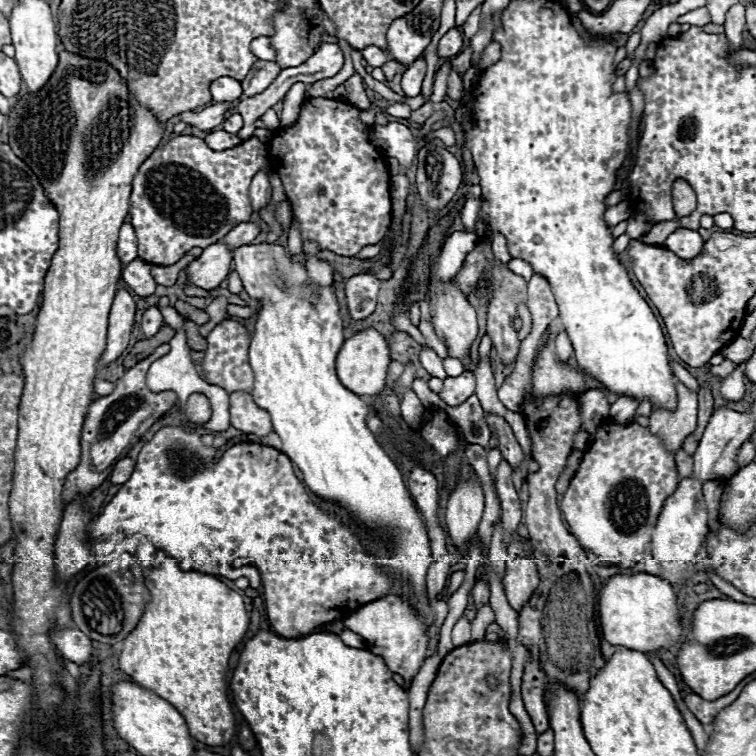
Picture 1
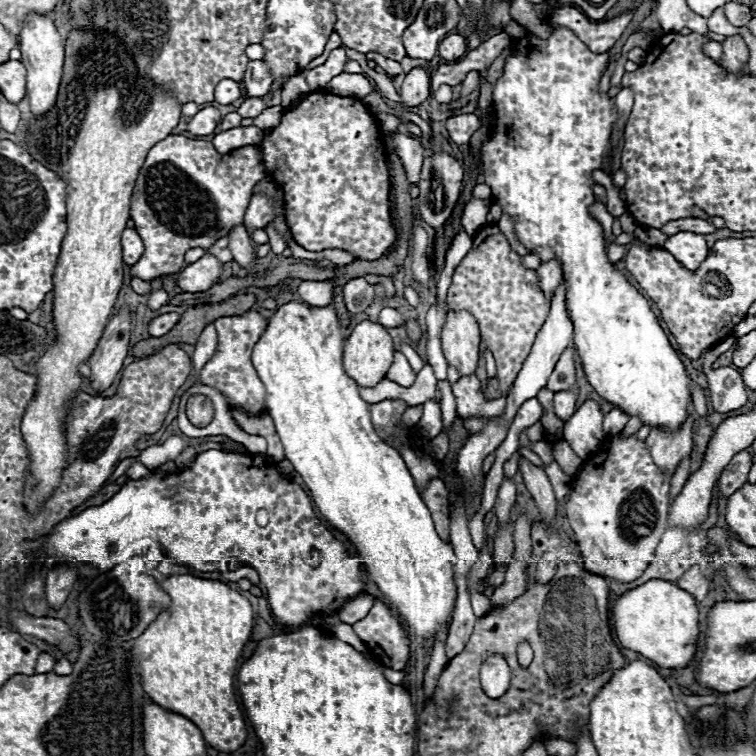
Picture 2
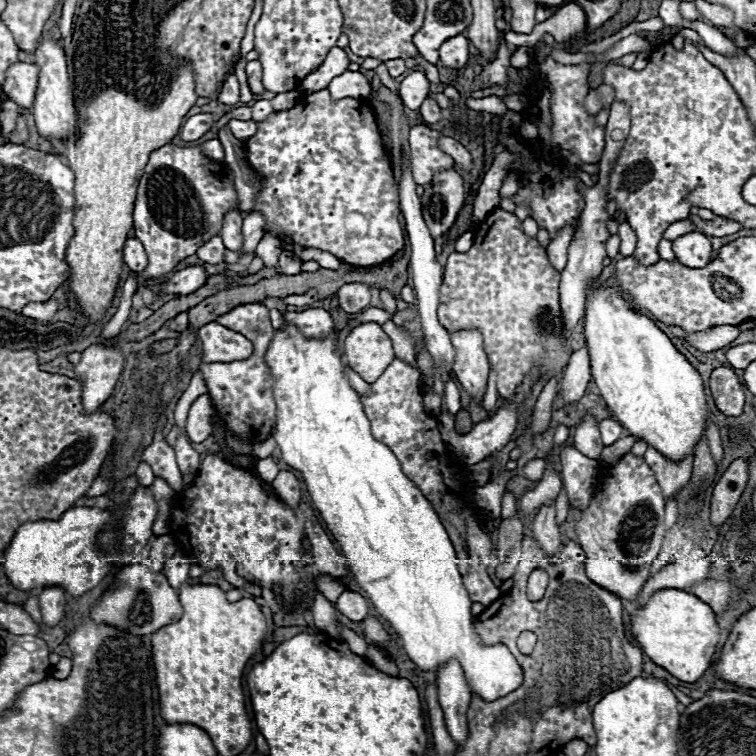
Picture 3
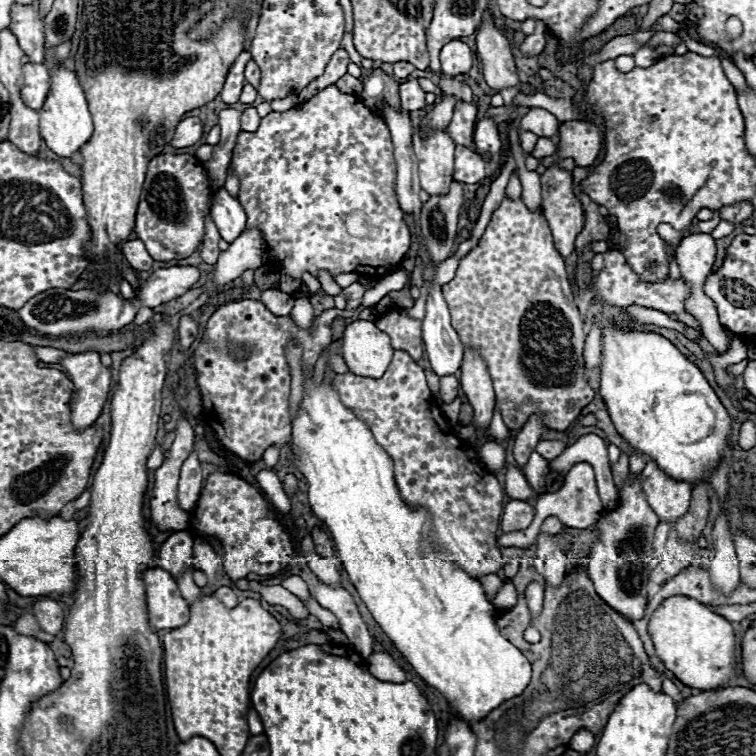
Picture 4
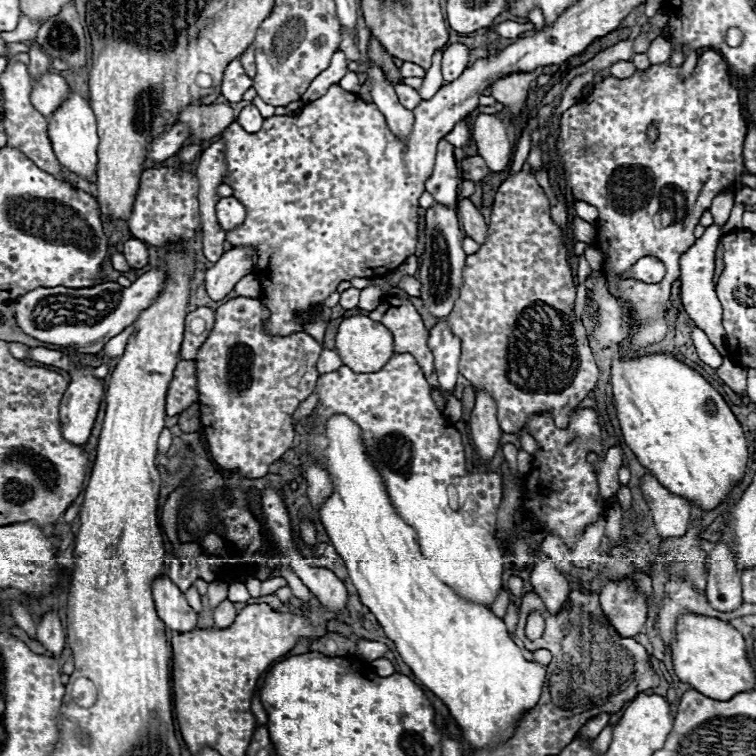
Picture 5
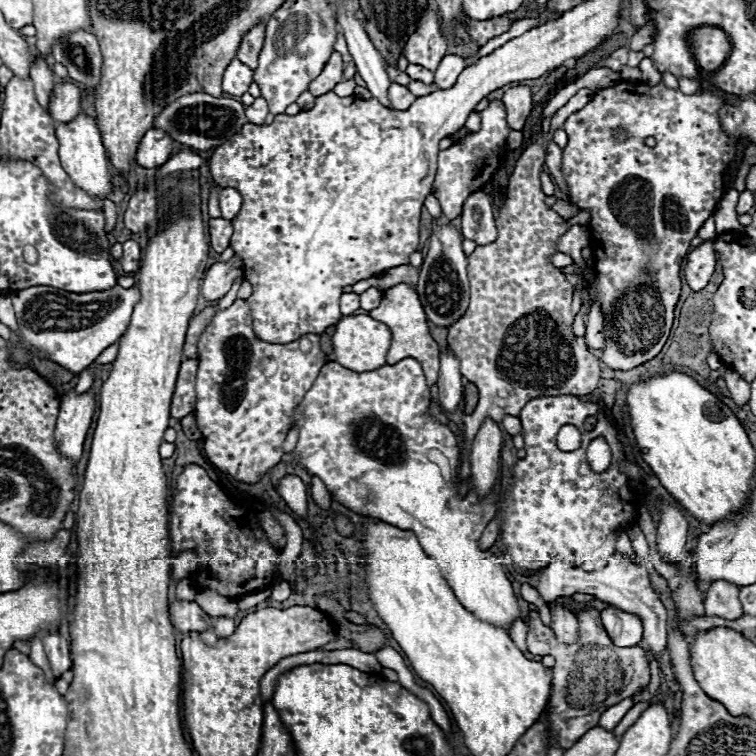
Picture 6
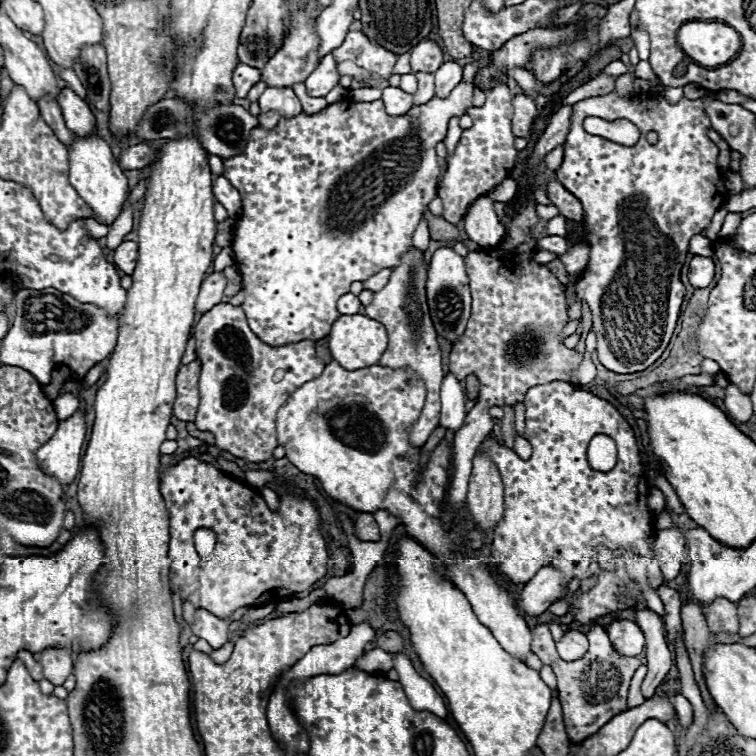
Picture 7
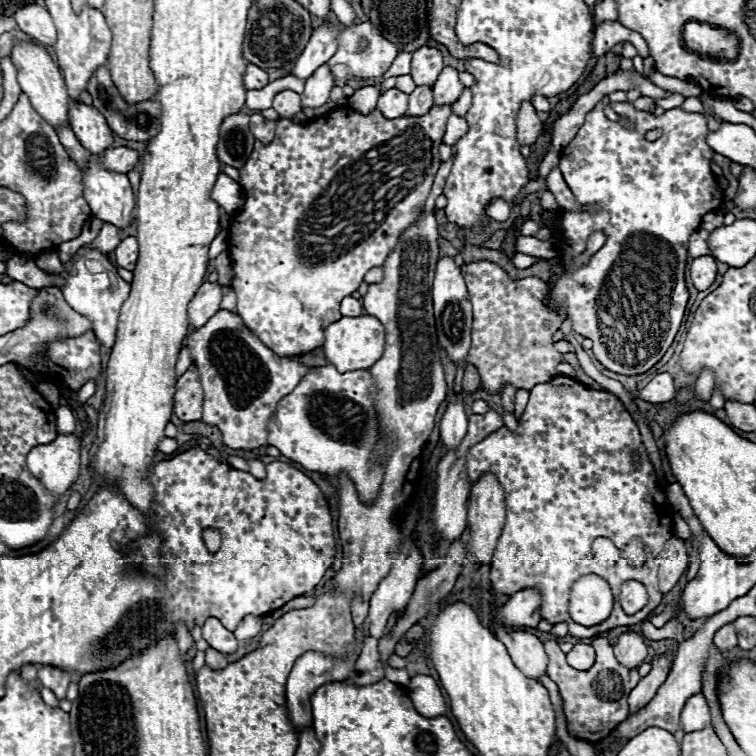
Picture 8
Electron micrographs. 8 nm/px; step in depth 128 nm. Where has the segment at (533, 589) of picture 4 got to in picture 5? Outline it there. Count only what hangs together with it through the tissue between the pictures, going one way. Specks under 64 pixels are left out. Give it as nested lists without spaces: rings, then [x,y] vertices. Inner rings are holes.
[[[534,610],[534,612],[530,612],[530,616],[526,620],[526,638],[538,640],[538,638],[542,638],[542,634],[544,634],[544,618],[538,610]]]

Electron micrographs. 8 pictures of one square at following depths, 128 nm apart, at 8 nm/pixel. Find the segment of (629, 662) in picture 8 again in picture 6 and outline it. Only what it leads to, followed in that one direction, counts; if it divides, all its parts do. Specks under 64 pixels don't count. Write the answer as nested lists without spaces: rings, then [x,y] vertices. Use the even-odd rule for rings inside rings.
[[[620,608],[602,610],[602,622],[616,646],[636,646],[642,640],[642,620]]]

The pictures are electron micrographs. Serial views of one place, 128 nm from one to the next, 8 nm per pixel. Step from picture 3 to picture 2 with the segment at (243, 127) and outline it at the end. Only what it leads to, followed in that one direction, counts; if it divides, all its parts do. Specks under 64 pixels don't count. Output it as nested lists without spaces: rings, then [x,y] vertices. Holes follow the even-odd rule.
[[[238,126],[238,128],[216,134],[212,144],[216,146],[218,152],[230,152],[234,148],[242,148],[242,146],[248,146],[248,144],[260,144],[264,134],[266,132],[256,128],[256,126]]]

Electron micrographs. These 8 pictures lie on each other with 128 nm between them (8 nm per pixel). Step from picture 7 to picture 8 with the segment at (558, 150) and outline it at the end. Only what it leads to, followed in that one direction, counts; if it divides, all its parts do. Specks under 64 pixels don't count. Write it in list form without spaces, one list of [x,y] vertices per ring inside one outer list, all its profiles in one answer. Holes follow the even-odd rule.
[[[548,150],[544,160],[542,160],[542,164],[540,164],[540,176],[546,178],[550,174],[550,170],[554,166],[558,166],[558,162],[560,162],[560,152],[558,150]]]

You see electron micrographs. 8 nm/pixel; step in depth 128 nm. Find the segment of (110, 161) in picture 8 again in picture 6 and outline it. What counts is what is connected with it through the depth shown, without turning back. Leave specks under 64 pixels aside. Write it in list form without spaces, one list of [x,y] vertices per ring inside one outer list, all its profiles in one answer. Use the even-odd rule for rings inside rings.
[[[152,128],[150,132],[146,132],[146,136],[138,146],[136,162],[144,168],[158,168],[170,158],[172,150],[174,150],[174,138],[160,128]]]

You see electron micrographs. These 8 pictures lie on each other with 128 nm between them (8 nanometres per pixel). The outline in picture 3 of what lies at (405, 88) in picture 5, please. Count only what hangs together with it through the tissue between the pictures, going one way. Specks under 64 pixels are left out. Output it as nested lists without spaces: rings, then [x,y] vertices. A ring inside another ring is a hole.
[[[414,70],[410,72],[402,84],[400,84],[400,98],[402,98],[402,104],[410,110],[418,110],[420,104],[428,98],[430,94],[430,82],[428,78],[424,76],[424,72],[420,70]]]

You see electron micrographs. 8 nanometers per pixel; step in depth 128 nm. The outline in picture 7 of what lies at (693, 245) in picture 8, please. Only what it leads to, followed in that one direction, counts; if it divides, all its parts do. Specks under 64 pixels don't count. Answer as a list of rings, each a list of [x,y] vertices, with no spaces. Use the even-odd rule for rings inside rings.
[[[698,234],[690,240],[690,252],[696,256],[714,256],[714,242],[704,234]]]

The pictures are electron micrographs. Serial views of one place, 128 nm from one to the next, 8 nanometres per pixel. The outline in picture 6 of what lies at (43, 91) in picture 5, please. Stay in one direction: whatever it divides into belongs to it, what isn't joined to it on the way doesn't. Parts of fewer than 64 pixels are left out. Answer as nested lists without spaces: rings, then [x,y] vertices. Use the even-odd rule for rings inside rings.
[[[70,82],[54,84],[52,94],[50,94],[48,112],[56,122],[70,122],[72,118],[76,118],[82,112],[78,86],[74,86]]]

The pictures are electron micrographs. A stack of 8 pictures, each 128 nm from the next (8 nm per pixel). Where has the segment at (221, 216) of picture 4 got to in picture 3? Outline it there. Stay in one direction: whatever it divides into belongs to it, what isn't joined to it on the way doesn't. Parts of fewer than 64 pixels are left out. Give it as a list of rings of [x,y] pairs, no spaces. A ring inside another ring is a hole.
[[[234,210],[234,212],[226,214],[226,220],[224,220],[220,236],[222,236],[224,246],[228,250],[234,250],[234,252],[242,250],[244,236],[242,236],[242,214],[240,214],[240,210]]]

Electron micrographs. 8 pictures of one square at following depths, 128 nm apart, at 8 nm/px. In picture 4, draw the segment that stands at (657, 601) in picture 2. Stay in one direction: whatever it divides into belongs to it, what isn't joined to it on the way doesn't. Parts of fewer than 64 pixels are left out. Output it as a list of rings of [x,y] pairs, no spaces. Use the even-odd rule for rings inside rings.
[[[670,596],[660,602],[648,624],[656,656],[680,682],[698,690],[726,688],[734,670],[734,630],[730,622],[706,604],[688,596]]]

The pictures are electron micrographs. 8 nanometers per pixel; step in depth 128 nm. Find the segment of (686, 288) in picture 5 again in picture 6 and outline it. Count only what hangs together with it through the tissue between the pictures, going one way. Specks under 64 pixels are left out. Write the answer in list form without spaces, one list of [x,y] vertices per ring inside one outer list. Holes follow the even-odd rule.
[[[730,188],[730,190],[722,196],[722,200],[720,200],[720,204],[718,204],[716,212],[714,212],[714,220],[716,220],[716,236],[720,236],[720,234],[726,232],[726,230],[738,230],[738,228],[742,228],[742,226],[738,224],[738,220],[736,220],[738,214],[734,212],[738,194],[740,194],[738,190]],[[716,236],[710,240],[704,240],[700,246],[692,248],[688,254],[684,276],[692,292],[700,292],[714,274],[716,266],[714,240]]]

